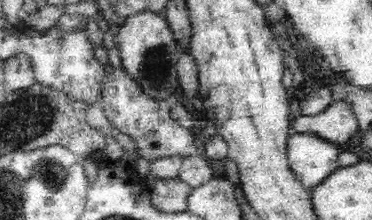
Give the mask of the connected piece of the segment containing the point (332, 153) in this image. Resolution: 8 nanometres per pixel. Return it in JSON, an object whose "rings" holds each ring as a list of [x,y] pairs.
{"rings":[[[294,133],[288,138],[288,162],[301,185],[310,190],[341,166],[338,165],[340,150],[336,144],[322,140],[310,133]]]}

